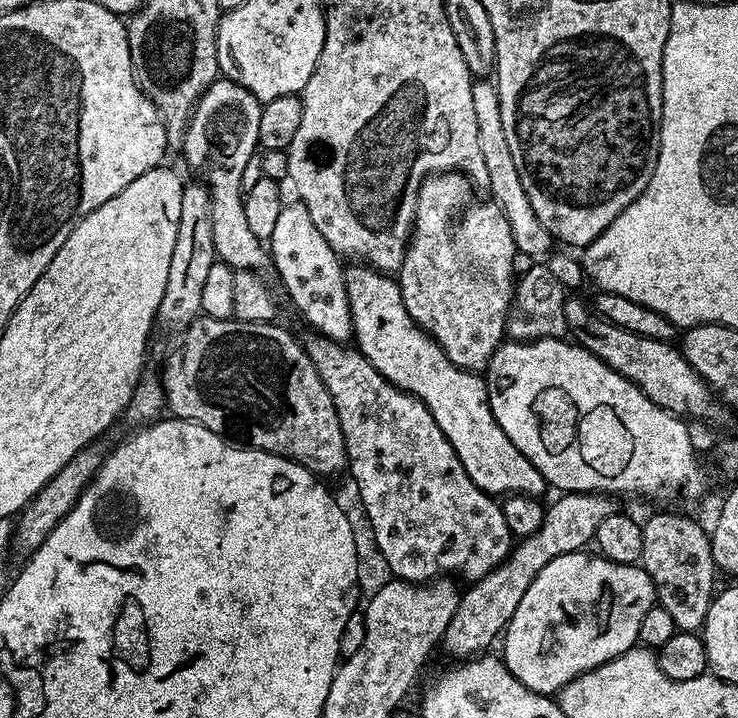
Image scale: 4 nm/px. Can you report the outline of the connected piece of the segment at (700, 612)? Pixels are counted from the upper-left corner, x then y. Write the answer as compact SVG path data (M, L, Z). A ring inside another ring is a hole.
M656 512L648 521L643 521L640 560L645 572L653 579L658 607L674 618L674 626L679 631L699 633L718 588L718 569L709 529L676 512Z

